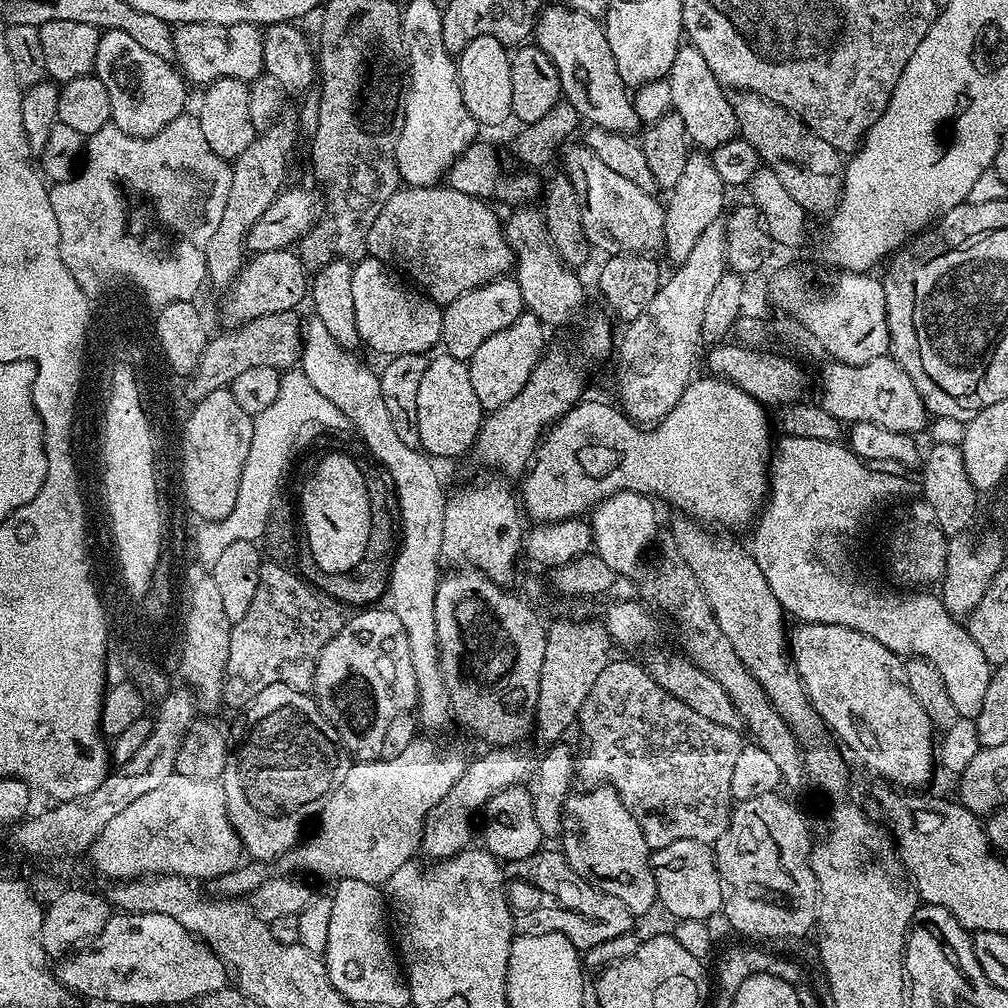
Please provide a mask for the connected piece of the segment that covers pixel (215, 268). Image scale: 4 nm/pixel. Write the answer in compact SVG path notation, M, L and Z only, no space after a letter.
M281 118L270 127L263 129L250 146L232 164L233 181L227 195L226 210L214 238L206 242L207 283L216 288L227 289L236 281L236 275L246 263L246 241L250 226L270 210L277 196L284 191L288 176L288 155L296 144L296 124Z

